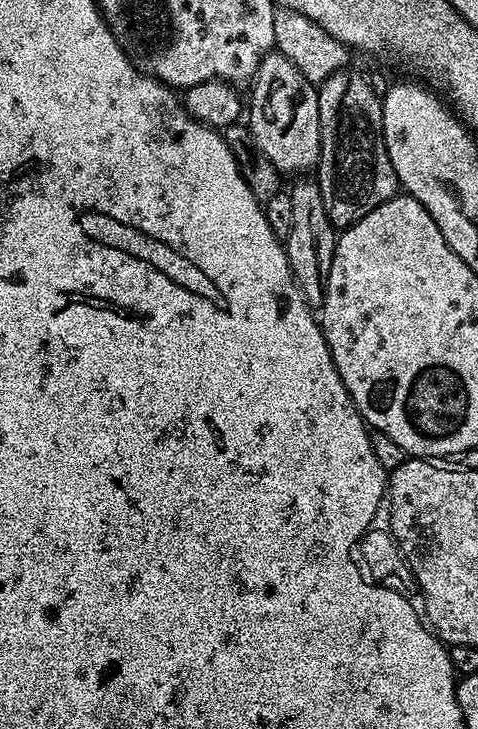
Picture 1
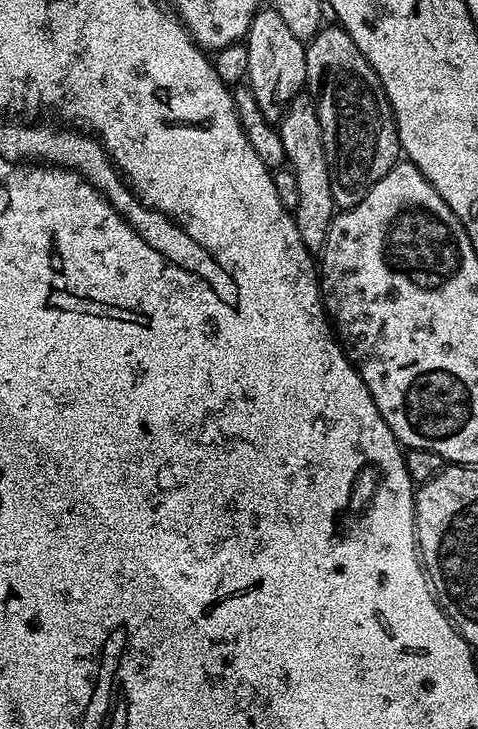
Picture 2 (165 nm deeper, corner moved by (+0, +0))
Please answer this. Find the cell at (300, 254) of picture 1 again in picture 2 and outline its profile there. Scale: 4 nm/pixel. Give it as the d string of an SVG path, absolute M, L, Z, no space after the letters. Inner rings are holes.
M301 94L290 100L278 127L287 167L292 169L298 181L298 206L294 209L298 234L302 234L302 242L309 252L316 254L324 247L337 207L334 193L330 191L330 170L326 162L326 150L322 146L320 114L313 97Z

